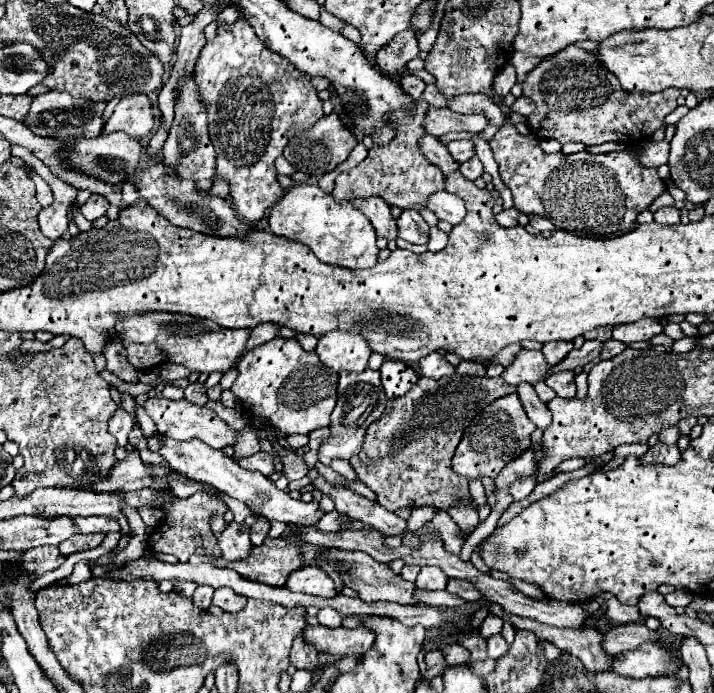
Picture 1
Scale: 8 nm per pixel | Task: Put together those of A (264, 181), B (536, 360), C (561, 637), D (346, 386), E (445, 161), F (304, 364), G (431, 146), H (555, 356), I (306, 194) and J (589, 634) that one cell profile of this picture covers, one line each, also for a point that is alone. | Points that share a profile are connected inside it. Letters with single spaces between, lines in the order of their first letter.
A
B
C J
D
E G
F
H
I

